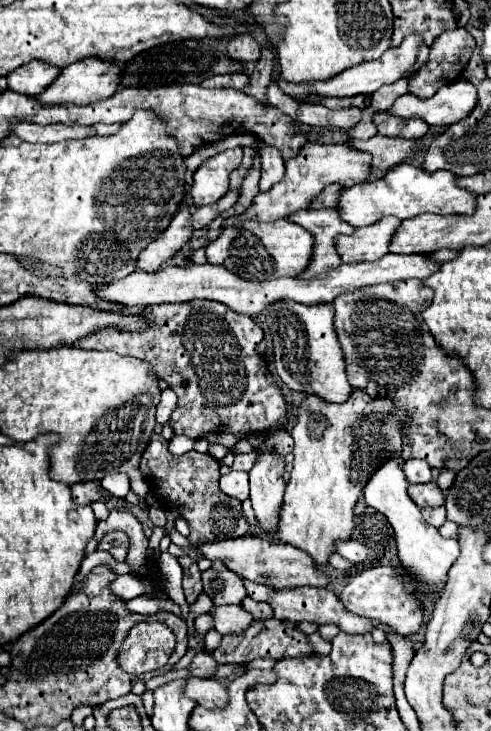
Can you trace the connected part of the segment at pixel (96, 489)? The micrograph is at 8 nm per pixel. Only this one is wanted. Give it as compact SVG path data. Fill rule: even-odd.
M82 482L72 486L72 500L78 506L88 506L92 502L98 502L100 498L102 498L100 482Z

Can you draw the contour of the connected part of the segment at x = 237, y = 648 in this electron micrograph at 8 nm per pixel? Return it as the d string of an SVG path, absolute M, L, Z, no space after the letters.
M264 618L254 620L244 632L240 634L226 634L222 636L222 642L211 655L218 664L248 664L256 658L304 658L304 654L314 654L314 648L308 642L308 634L300 632L294 622L280 622L278 618Z

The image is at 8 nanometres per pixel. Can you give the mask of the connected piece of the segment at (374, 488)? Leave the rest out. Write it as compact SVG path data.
M392 456L372 474L372 478L366 482L362 492L364 492L366 504L372 506L374 510L382 512L388 518L388 522L392 524L392 528L396 532L400 562L410 572L410 576L424 584L444 586L446 574L448 574L452 562L460 554L460 546L456 540L442 538L440 532L422 518L420 508L412 502L412 498L408 498L408 486L410 486L410 482L404 478L402 460Z

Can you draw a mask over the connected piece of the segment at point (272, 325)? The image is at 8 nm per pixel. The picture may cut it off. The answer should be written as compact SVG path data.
M274 302L266 312L266 324L274 346L274 364L280 380L296 392L314 394L324 402L344 402L352 394L346 380L344 356L334 330L334 306L300 306L296 302Z

